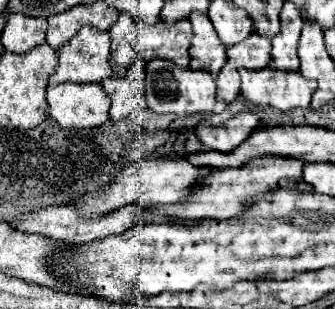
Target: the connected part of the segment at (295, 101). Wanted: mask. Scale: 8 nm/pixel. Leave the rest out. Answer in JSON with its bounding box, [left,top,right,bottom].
[240,63,316,111]

